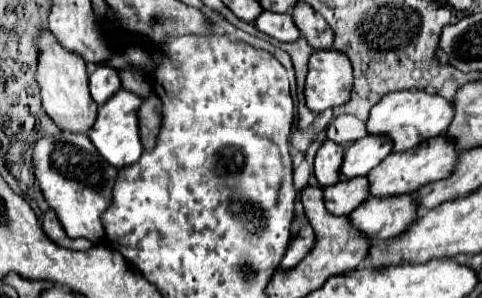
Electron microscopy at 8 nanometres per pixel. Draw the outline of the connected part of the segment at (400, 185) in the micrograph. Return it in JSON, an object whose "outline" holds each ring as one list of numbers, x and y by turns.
{"outline":[[435,137,425,143,421,143,417,149,409,149,405,153,391,153,381,161,371,173,367,175,369,179,369,195,371,197,397,197,397,195,407,195,417,191,419,187,445,179,449,177,453,165,457,163,459,153,453,149,453,141,445,137]]}

